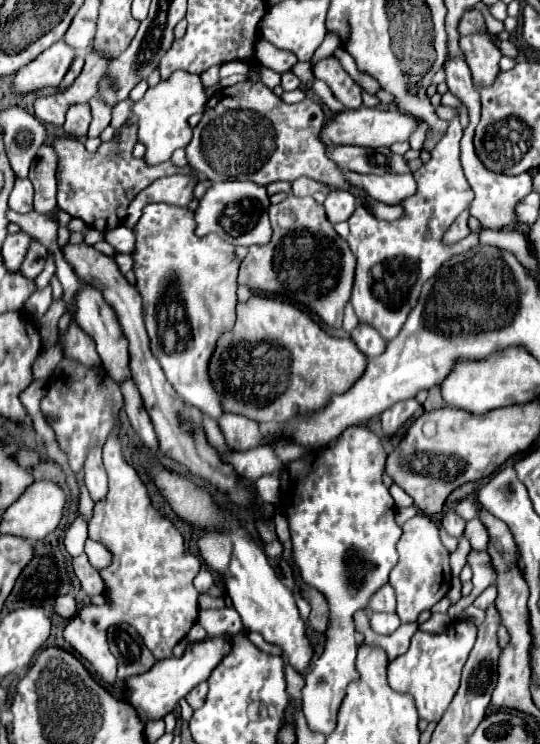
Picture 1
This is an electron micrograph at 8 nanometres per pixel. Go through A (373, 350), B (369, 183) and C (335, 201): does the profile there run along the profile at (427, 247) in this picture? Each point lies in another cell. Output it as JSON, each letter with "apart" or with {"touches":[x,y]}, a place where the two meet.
{"A":{"touches":[375,329]},"B":{"touches":[416,188]},"C":{"touches":[353,211]}}

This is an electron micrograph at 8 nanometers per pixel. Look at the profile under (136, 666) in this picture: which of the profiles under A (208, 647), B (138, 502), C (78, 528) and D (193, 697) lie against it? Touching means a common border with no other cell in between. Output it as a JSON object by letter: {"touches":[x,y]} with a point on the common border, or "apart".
{"A":{"touches":[143,672]},"B":{"touches":[139,635]},"C":"apart","D":"apart"}

